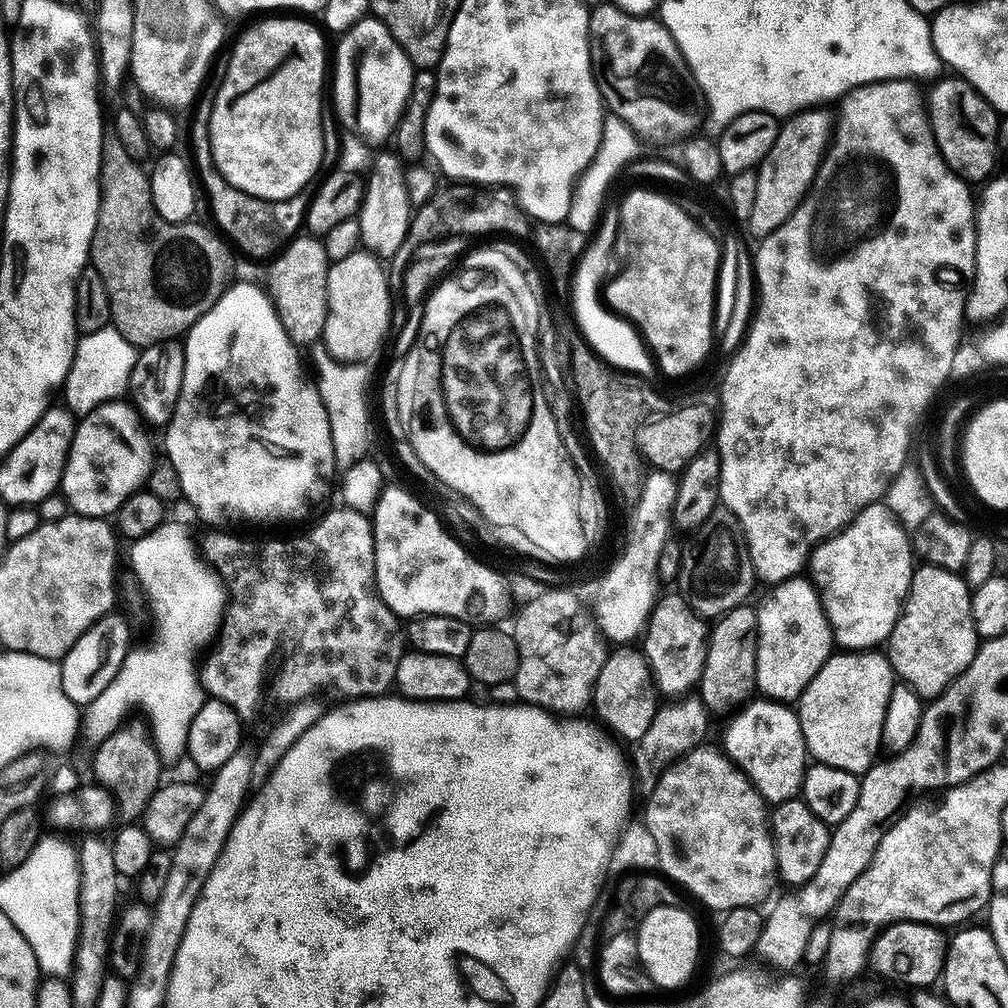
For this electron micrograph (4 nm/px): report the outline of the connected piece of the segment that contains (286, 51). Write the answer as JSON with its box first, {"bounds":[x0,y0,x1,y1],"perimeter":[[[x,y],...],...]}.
{"bounds":[208,14,326,200],"perimeter":[[[276,14],[273,20],[264,20],[268,18],[260,18],[256,25],[253,28],[248,28],[244,33],[241,34],[240,37],[236,40],[236,45],[233,46],[232,52],[229,51],[227,53],[228,65],[226,66],[226,74],[222,78],[222,82],[220,83],[220,89],[218,90],[218,94],[214,98],[214,106],[212,107],[212,113],[210,114],[210,134],[208,135],[208,141],[210,142],[210,150],[212,151],[212,160],[216,163],[216,169],[220,171],[222,174],[222,178],[226,178],[226,182],[230,182],[230,186],[238,186],[238,190],[242,190],[246,194],[250,194],[254,198],[262,198],[263,200],[285,200],[286,198],[290,198],[294,194],[298,194],[299,192],[305,191],[309,186],[308,183],[311,182],[312,179],[315,181],[317,179],[316,172],[319,173],[321,171],[320,163],[322,162],[322,106],[326,102],[326,76],[324,80],[324,36],[325,33],[323,31],[316,32],[316,28],[311,24],[311,19],[308,18],[297,18],[292,14]]]}

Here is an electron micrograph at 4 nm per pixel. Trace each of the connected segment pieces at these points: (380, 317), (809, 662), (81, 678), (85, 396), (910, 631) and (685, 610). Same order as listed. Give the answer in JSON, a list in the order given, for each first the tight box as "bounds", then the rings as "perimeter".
[{"bounds":[322,250,394,364],"perimeter":[[[357,250],[333,263],[328,269],[328,309],[324,322],[322,343],[333,359],[346,364],[368,362],[372,355],[384,344],[384,335],[390,332],[392,310],[394,307],[393,293],[388,290],[388,274],[381,257],[373,256],[367,250]]]},{"bounds":[756,574,834,702],"perimeter":[[[797,574],[780,584],[771,585],[768,597],[756,608],[756,687],[761,697],[777,702],[799,701],[802,690],[810,686],[810,678],[822,670],[826,661],[834,655],[832,627],[824,613],[820,594],[811,579]]]},{"bounds":[59,614,133,706],"perimeter":[[[109,614],[94,622],[94,626],[90,626],[90,630],[86,630],[86,634],[82,634],[82,638],[78,638],[78,642],[74,642],[63,660],[59,661],[62,690],[66,690],[66,698],[77,706],[94,702],[94,698],[98,698],[98,694],[102,694],[102,690],[114,682],[114,674],[118,674],[133,643],[132,632],[128,629],[129,621],[123,615],[116,615]]]},{"bounds":[62,324,137,416],"perimeter":[[[110,324],[102,330],[81,335],[77,339],[74,362],[62,385],[68,410],[81,416],[106,401],[123,397],[129,389],[128,382],[137,355],[137,349]]]},{"bounds":[886,563,982,701],"perimeter":[[[925,563],[913,571],[904,608],[886,641],[886,655],[893,672],[919,694],[921,701],[941,696],[974,662],[982,638],[974,626],[972,594],[960,572]]]},{"bounds":[642,595,710,698],"perimeter":[[[661,595],[657,599],[642,633],[644,657],[648,659],[659,695],[664,698],[679,698],[699,685],[700,675],[706,666],[710,635],[709,625],[690,607],[683,595],[675,595]]]}]

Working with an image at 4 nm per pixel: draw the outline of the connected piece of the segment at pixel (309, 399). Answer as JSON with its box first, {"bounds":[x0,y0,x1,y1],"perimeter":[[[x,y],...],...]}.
{"bounds":[163,282,337,530],"perimeter":[[[232,282],[216,302],[186,332],[182,340],[184,346],[184,373],[182,390],[174,406],[174,414],[169,418],[164,432],[163,455],[178,470],[178,482],[182,482],[181,497],[192,503],[192,508],[213,529],[224,530],[228,524],[292,524],[295,520],[304,520],[312,512],[312,504],[320,504],[328,496],[327,480],[337,475],[334,456],[334,442],[331,441],[330,420],[326,407],[319,397],[315,383],[304,373],[304,364],[300,361],[301,349],[293,344],[286,334],[278,314],[272,306],[267,291],[256,284],[238,284]]]}

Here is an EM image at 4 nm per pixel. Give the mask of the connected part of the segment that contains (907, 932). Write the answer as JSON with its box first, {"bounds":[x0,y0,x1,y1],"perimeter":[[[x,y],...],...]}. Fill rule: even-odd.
{"bounds":[868,920,948,990],"perimeter":[[[903,920],[897,924],[884,927],[872,941],[872,949],[868,951],[868,968],[876,971],[878,975],[888,980],[897,980],[900,984],[909,984],[912,990],[924,990],[932,983],[941,979],[944,970],[944,959],[948,953],[947,935],[943,936],[941,929],[935,924],[919,924],[913,920]]]}

